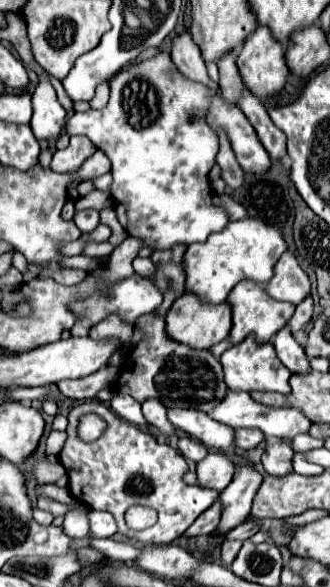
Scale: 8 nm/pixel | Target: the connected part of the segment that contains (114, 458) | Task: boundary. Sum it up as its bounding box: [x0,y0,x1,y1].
[59,401,219,547]

